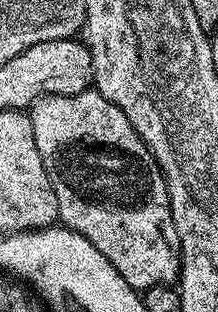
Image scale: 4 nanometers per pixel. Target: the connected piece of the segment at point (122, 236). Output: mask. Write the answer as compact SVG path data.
M89 88L74 96L49 94L39 98L32 103L30 113L38 156L42 156L54 196L58 196L59 221L86 236L86 240L118 268L118 276L122 276L130 288L143 292L155 286L172 286L180 277L180 241L172 219L168 185L147 144L138 136L130 120L126 120L126 112L94 88Z

